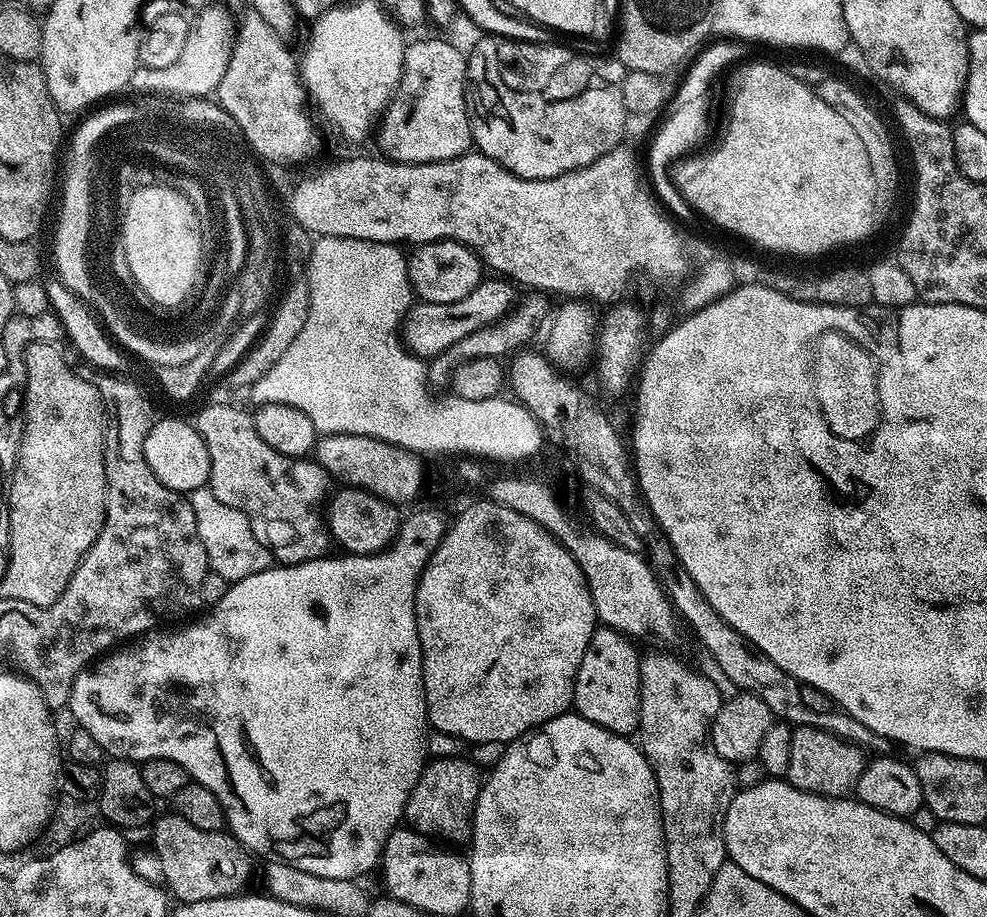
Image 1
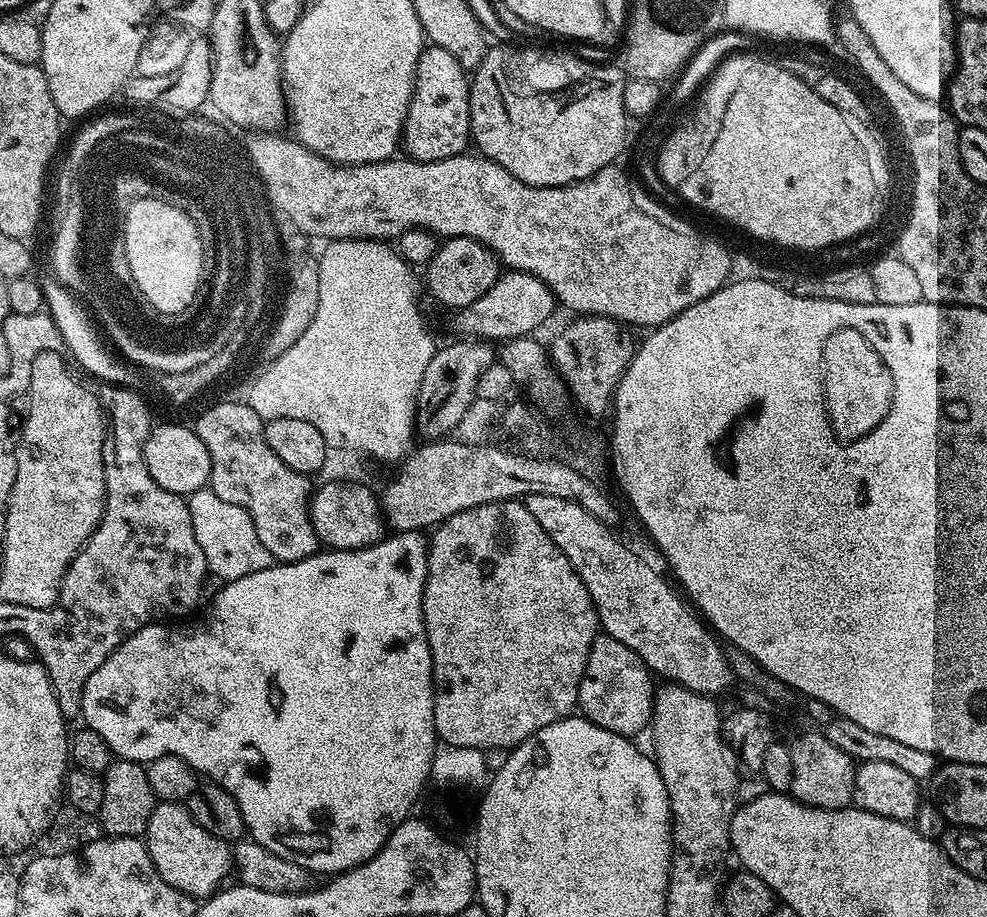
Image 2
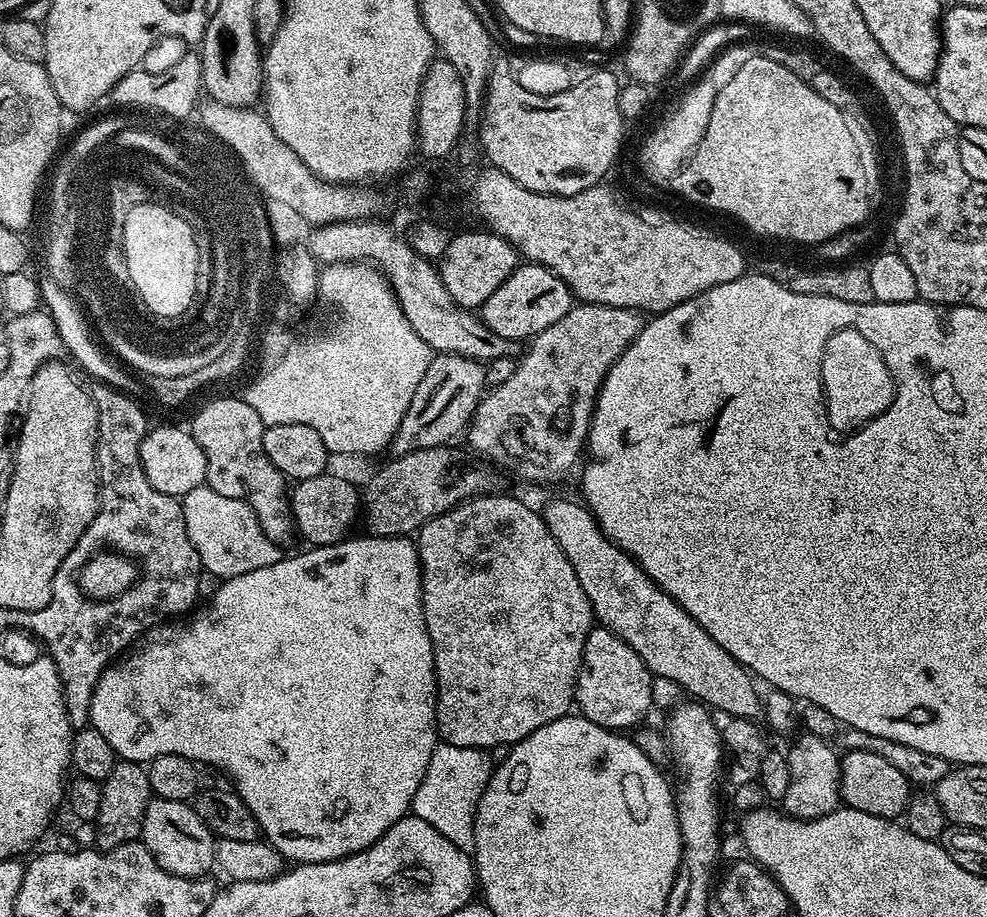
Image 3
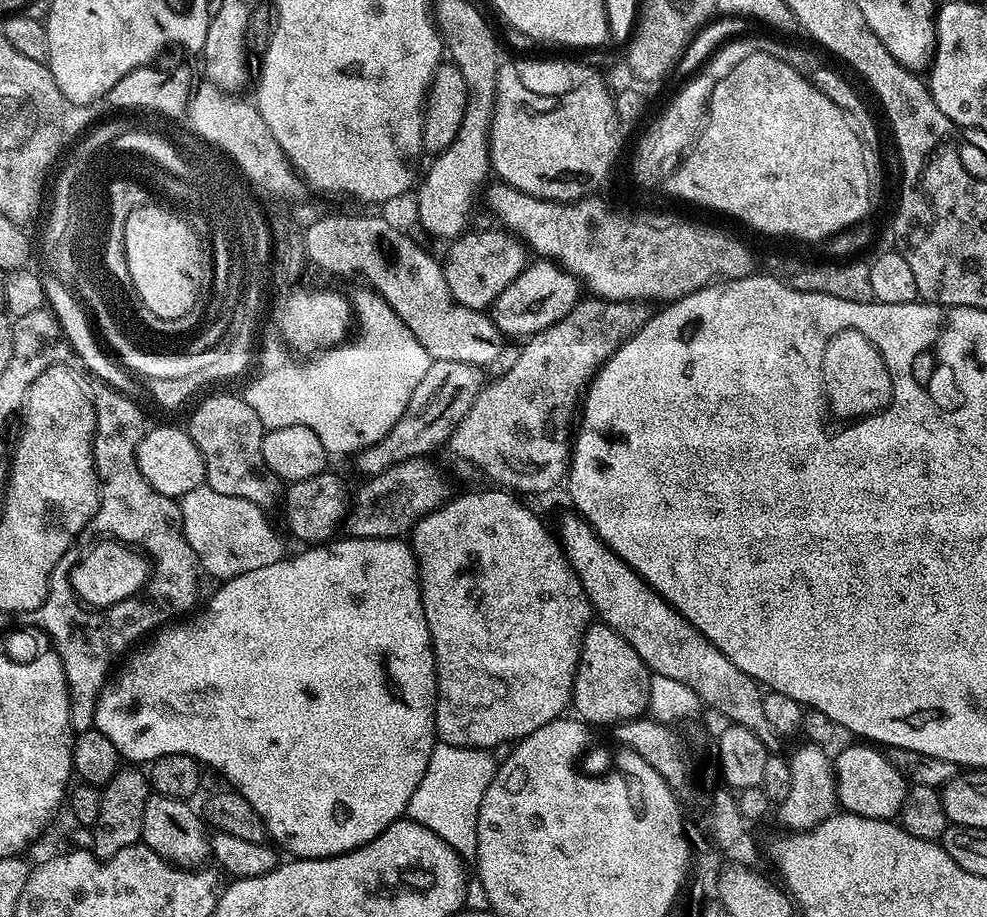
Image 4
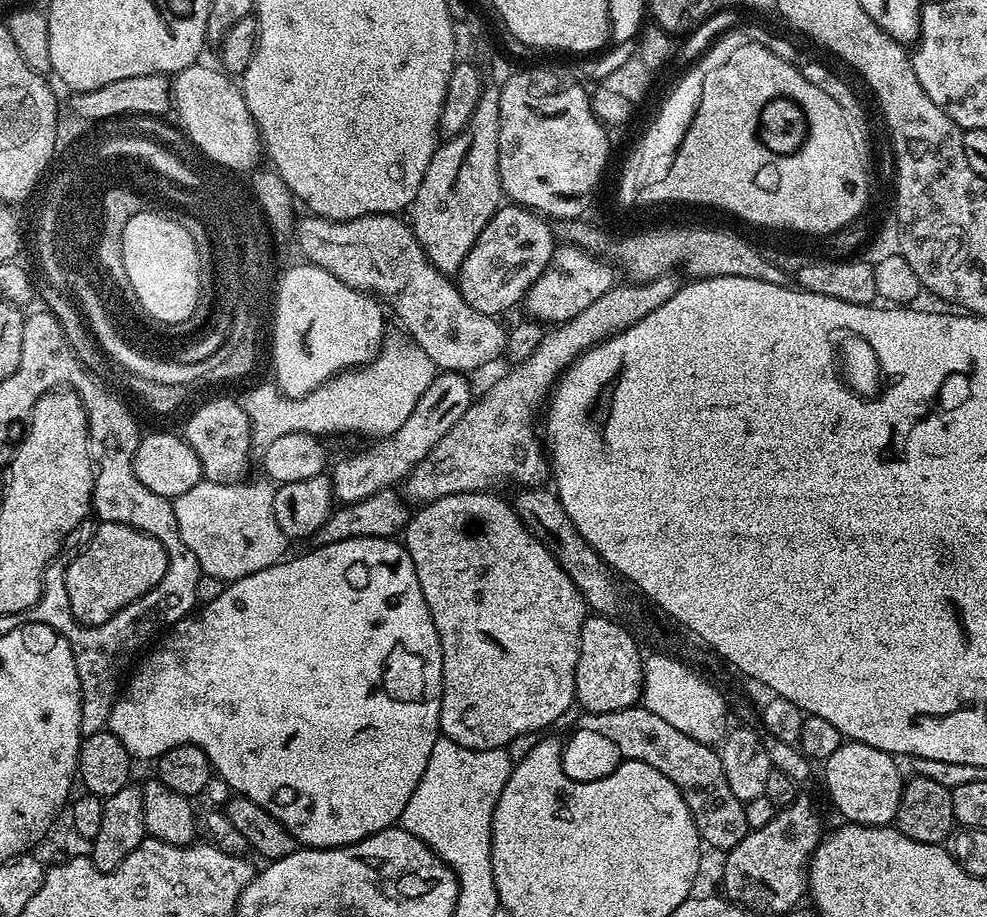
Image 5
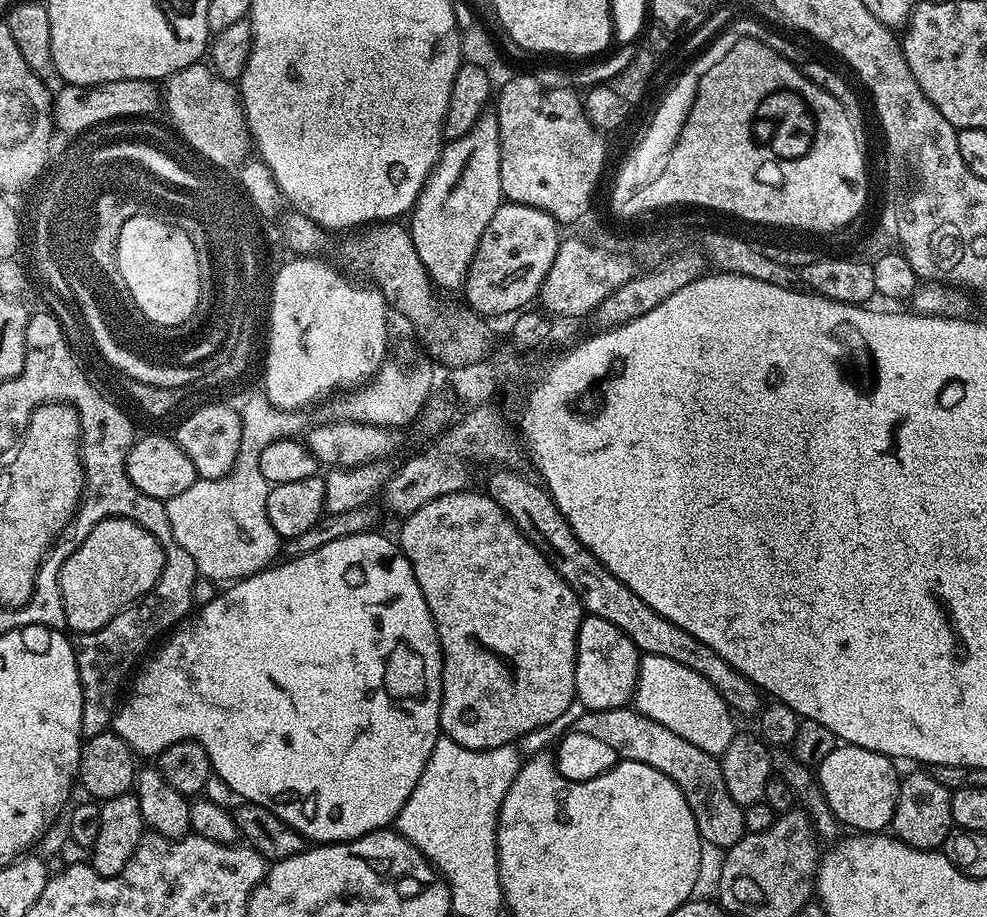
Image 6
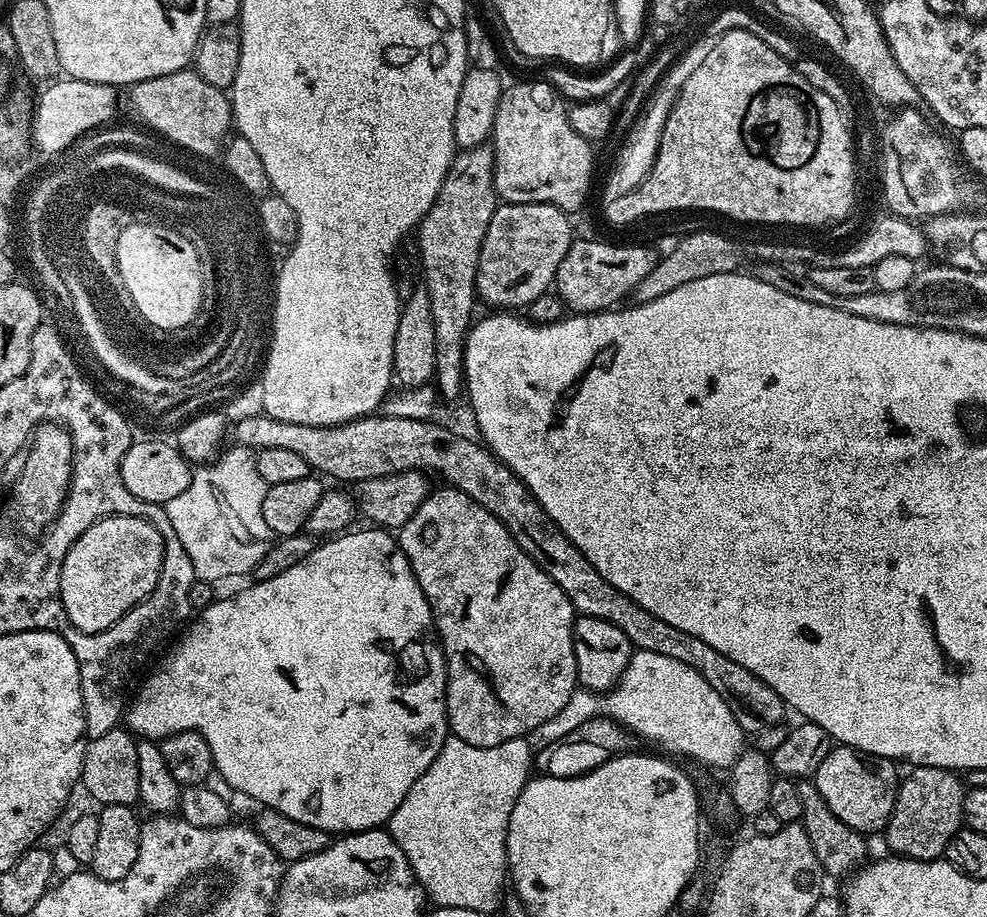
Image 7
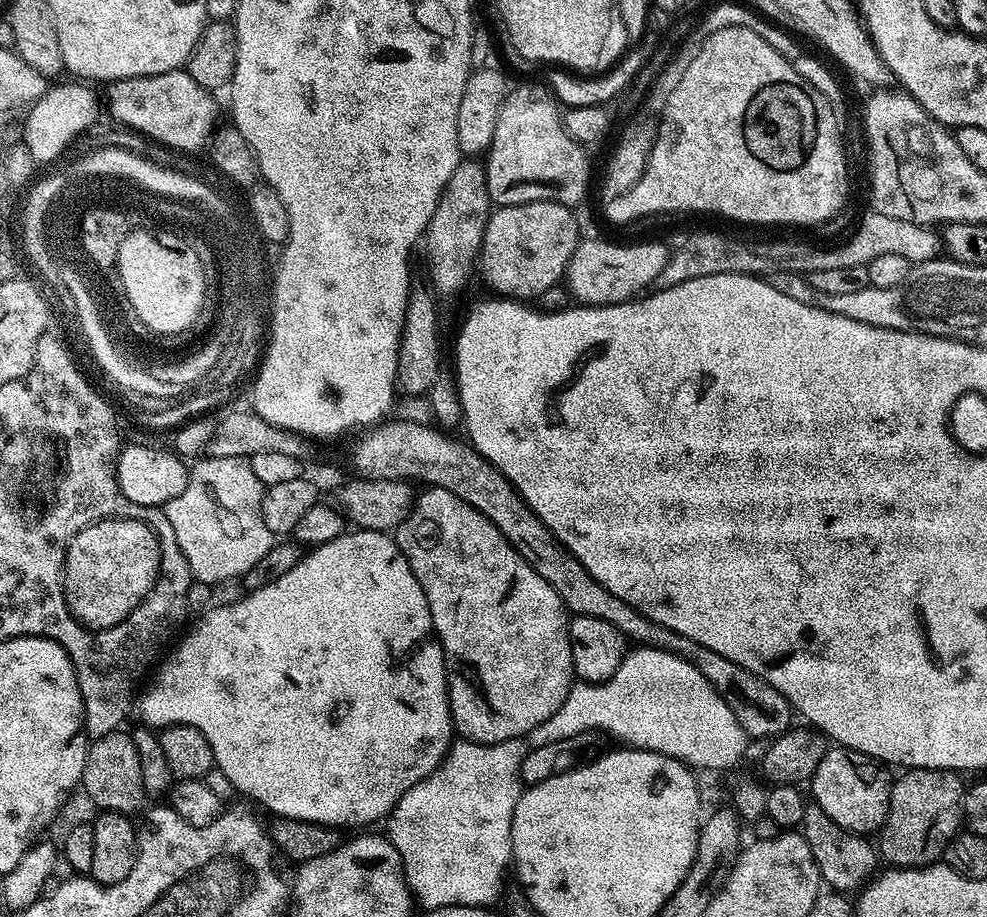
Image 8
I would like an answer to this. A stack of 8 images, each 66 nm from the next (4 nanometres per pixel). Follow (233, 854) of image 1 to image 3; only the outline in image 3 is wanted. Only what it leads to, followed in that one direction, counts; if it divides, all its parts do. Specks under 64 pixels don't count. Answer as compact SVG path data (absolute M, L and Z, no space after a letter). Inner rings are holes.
M153 798L146 806L146 814L142 818L140 840L150 850L150 854L170 874L203 877L213 871L216 862L217 837L198 818L195 807L183 800L161 800Z

